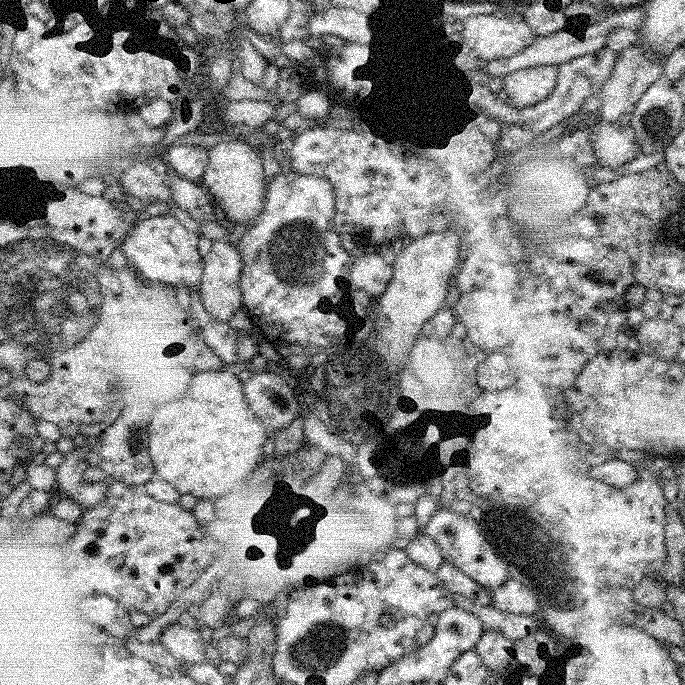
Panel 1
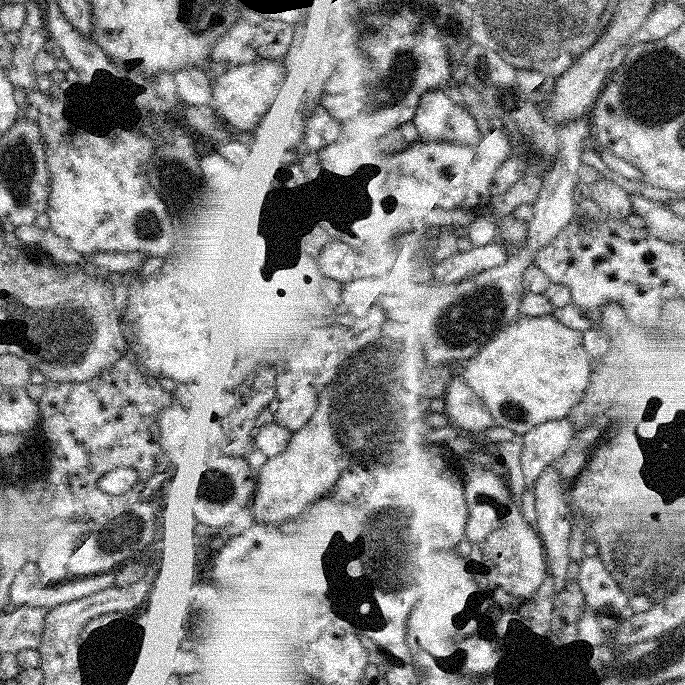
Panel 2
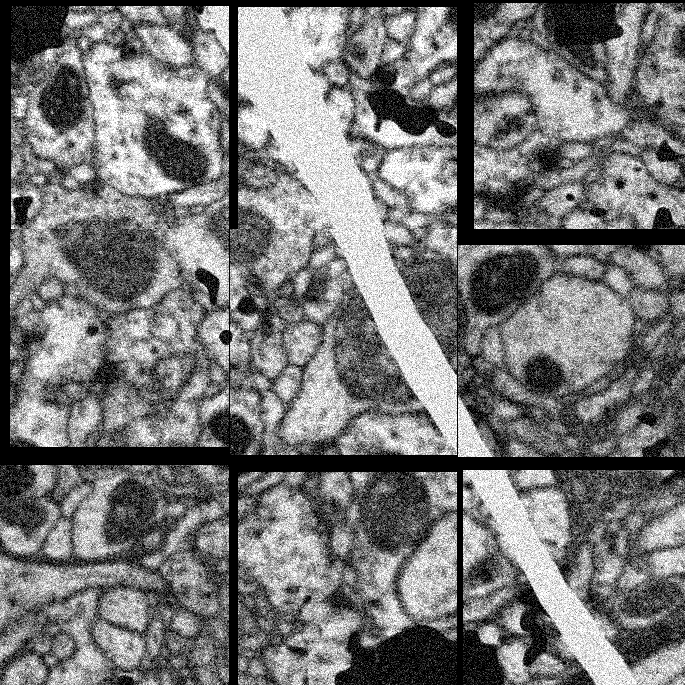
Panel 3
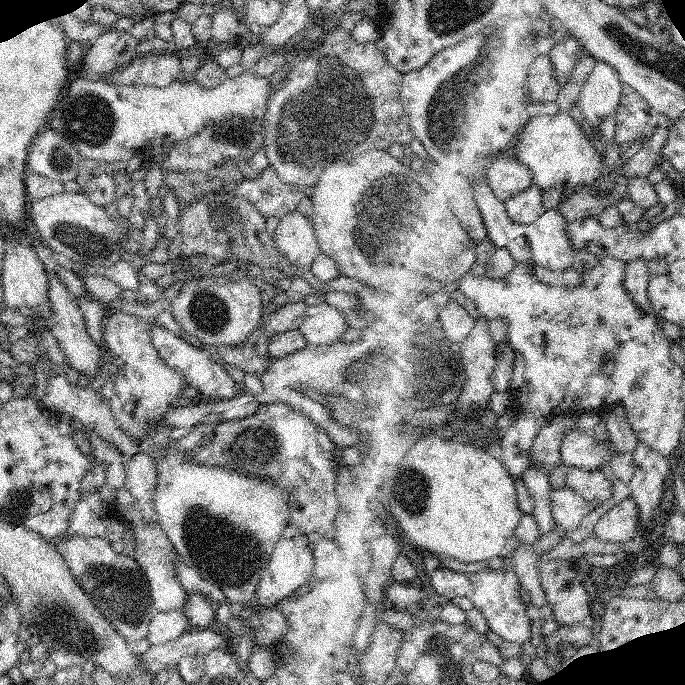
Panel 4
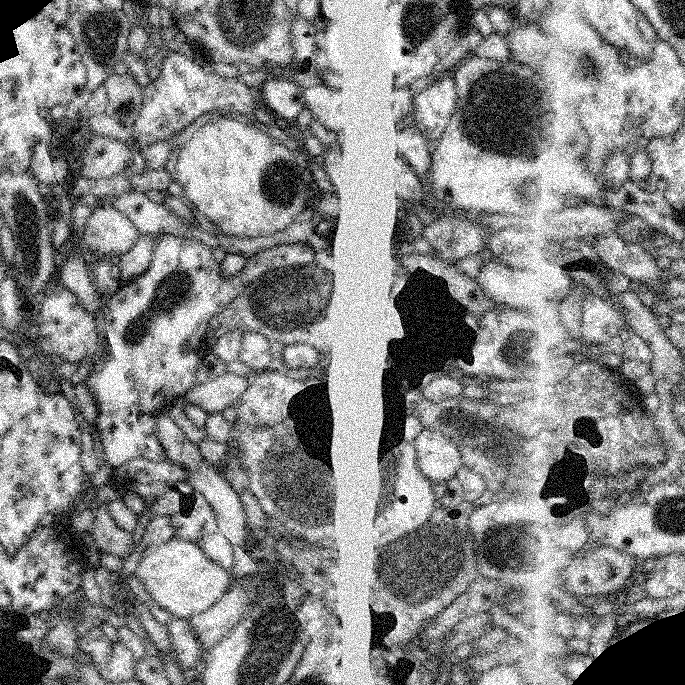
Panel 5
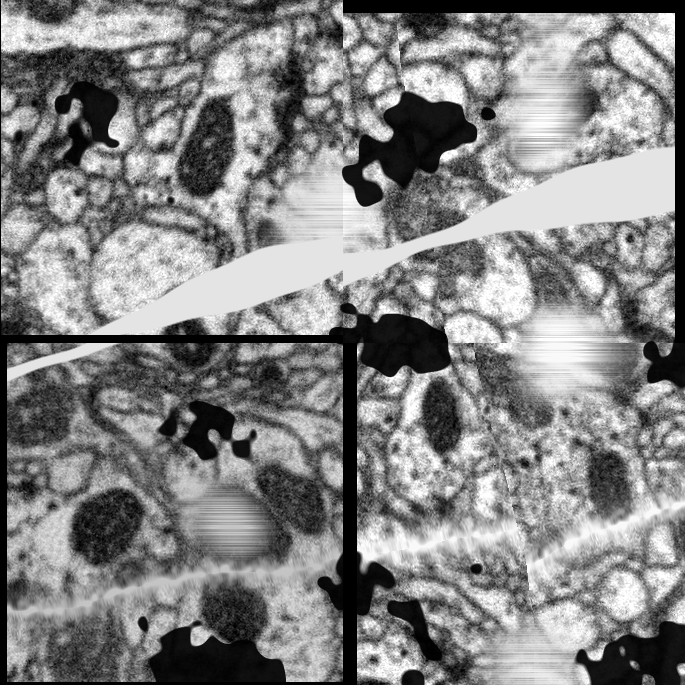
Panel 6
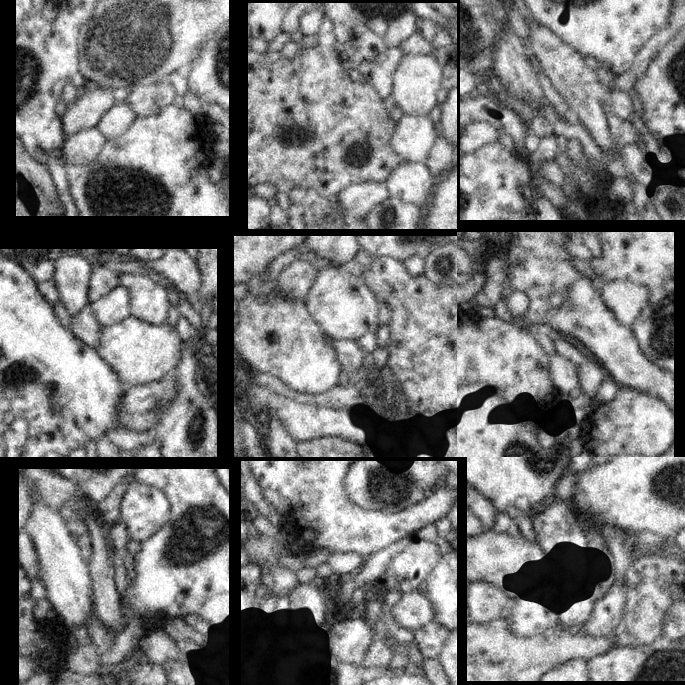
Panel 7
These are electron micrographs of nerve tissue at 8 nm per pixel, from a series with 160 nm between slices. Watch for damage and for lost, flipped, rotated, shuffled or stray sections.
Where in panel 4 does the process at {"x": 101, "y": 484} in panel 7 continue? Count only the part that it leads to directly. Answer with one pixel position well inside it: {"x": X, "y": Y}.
{"x": 580, "y": 449}

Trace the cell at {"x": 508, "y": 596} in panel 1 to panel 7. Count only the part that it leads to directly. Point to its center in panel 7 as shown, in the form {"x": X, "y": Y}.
{"x": 148, "y": 299}

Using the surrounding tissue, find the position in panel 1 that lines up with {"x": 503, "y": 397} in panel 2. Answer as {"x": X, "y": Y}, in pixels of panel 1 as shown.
{"x": 225, "y": 412}

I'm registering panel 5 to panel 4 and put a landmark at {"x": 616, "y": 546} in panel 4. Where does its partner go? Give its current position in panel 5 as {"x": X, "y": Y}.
{"x": 85, "y": 148}

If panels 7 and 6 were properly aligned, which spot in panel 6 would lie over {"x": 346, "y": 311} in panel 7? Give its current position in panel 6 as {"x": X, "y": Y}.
{"x": 478, "y": 337}

